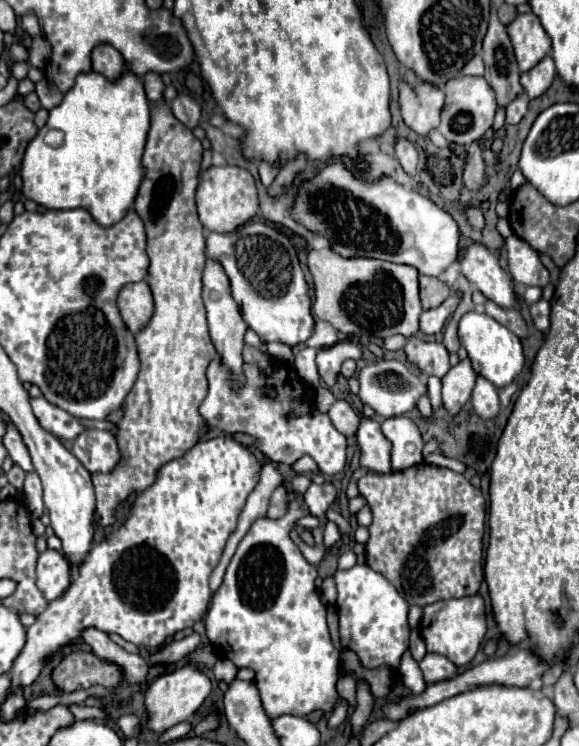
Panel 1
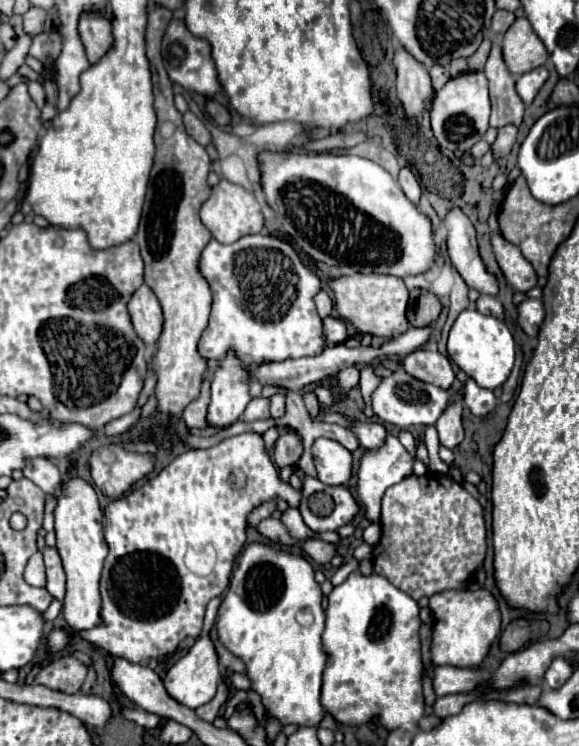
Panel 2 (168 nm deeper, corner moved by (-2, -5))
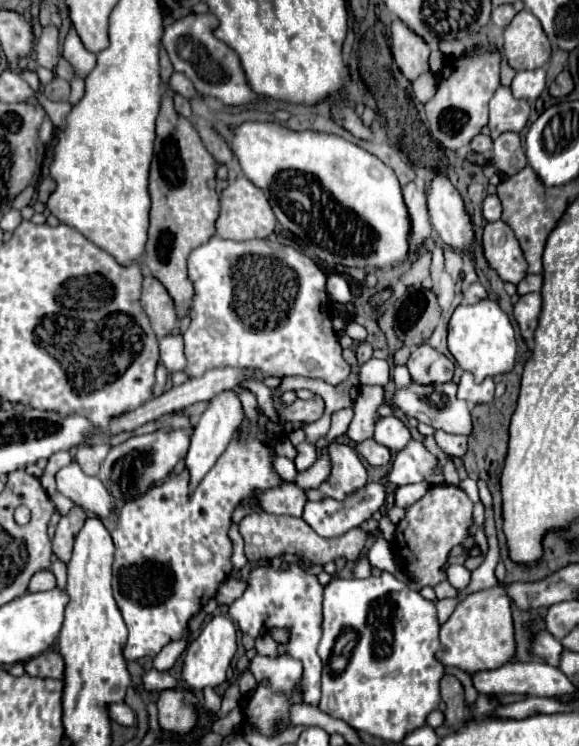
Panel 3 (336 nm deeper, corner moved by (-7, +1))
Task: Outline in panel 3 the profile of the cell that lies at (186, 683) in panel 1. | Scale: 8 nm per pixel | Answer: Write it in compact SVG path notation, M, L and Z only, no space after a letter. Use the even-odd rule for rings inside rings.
M213 615L201 635L189 643L187 651L185 651L185 661L183 661L183 681L189 689L193 691L201 691L203 687L217 687L221 683L225 683L225 673L231 665L231 659L237 651L237 627L235 623L225 617L225 615Z

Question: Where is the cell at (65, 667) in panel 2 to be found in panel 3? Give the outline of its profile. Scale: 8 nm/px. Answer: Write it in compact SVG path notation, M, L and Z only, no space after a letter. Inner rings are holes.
M49 649L43 655L37 655L25 663L25 671L31 677L51 677L63 679L63 659L57 651Z

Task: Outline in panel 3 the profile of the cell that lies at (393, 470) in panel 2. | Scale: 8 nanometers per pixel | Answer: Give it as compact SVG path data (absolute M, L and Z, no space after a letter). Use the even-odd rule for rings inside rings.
M411 441L393 457L393 469L385 479L395 487L421 481L427 481L429 485L445 485L443 473L435 471L437 463L439 459L429 453L421 441Z

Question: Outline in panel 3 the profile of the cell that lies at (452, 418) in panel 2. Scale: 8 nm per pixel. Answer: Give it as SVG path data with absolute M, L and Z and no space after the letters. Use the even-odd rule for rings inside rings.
M437 431L435 433L435 443L449 459L463 457L465 451L467 451L467 437L463 437L463 435L449 435L449 433Z

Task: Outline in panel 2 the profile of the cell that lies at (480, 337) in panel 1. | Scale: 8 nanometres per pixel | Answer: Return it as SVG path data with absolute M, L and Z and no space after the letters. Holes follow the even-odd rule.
M464 309L450 329L448 353L454 359L454 363L468 377L472 377L480 387L496 389L496 387L504 385L504 381L508 379L508 375L514 367L516 345L514 345L512 333L504 321L500 321L496 317L482 315L476 309Z

